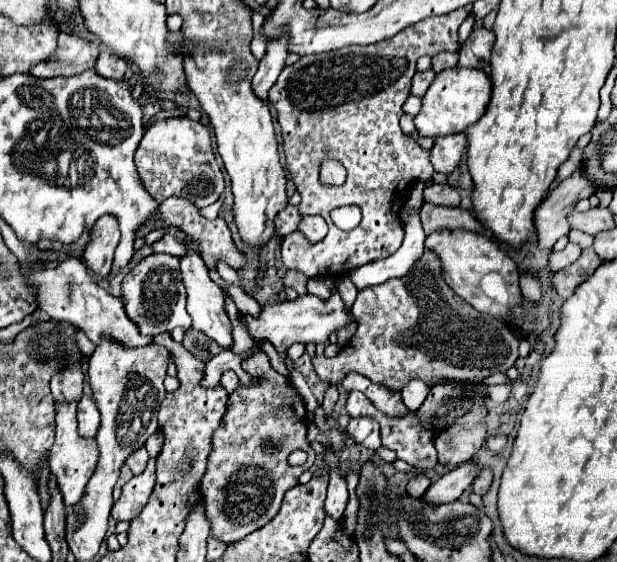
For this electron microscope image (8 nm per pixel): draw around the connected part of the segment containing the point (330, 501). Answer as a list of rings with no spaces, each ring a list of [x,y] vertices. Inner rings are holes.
[[[313,441],[310,445],[317,454],[323,454],[325,460],[327,460],[327,464],[331,466],[331,482],[329,482],[327,498],[325,498],[325,514],[339,522],[343,518],[343,510],[345,510],[347,498],[349,498],[347,482],[339,476],[339,468],[337,468],[339,460],[337,460],[337,456],[333,452],[325,452],[325,448],[321,446],[321,443]]]

